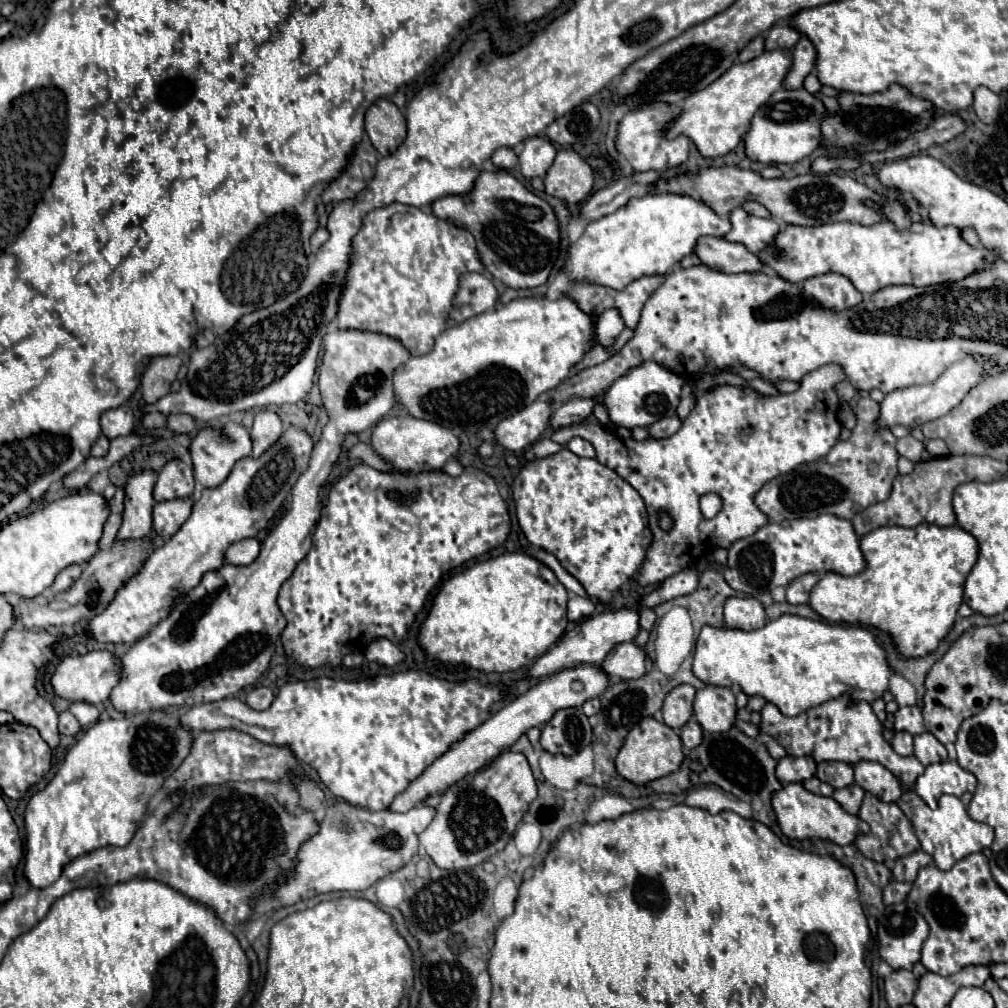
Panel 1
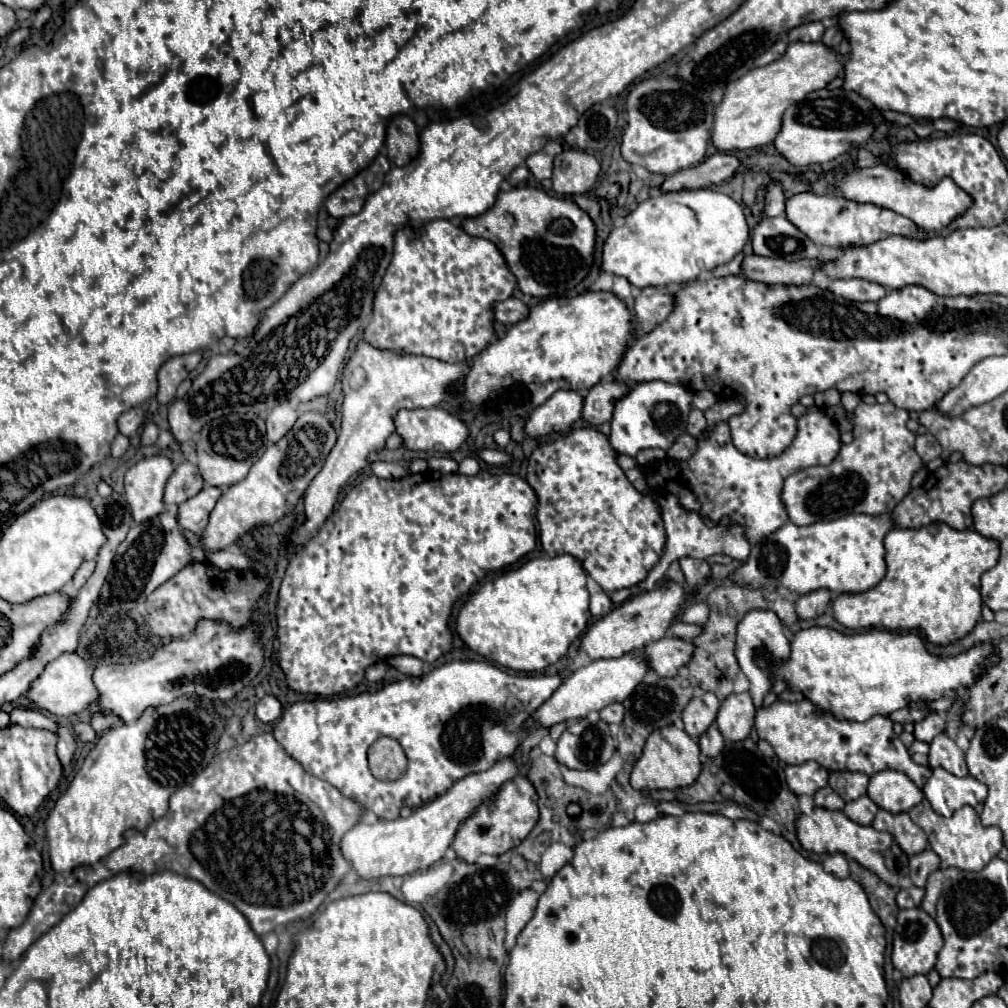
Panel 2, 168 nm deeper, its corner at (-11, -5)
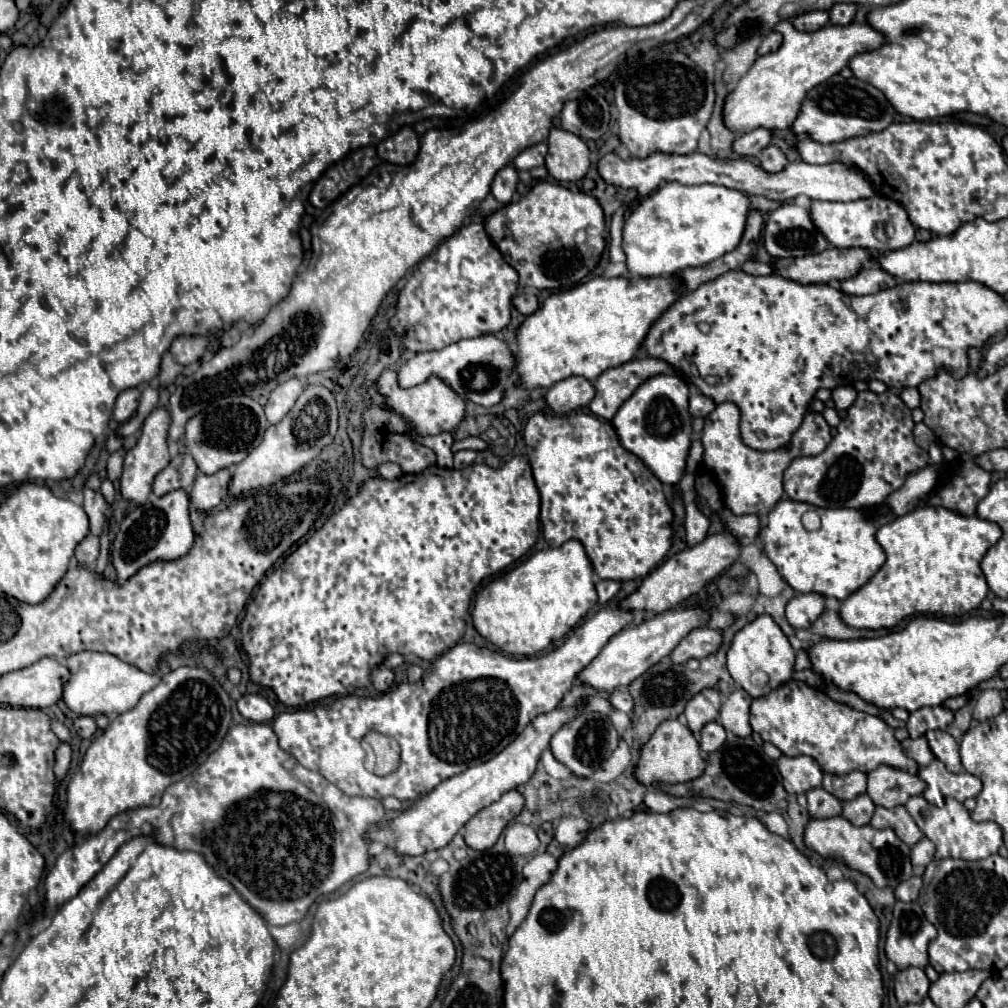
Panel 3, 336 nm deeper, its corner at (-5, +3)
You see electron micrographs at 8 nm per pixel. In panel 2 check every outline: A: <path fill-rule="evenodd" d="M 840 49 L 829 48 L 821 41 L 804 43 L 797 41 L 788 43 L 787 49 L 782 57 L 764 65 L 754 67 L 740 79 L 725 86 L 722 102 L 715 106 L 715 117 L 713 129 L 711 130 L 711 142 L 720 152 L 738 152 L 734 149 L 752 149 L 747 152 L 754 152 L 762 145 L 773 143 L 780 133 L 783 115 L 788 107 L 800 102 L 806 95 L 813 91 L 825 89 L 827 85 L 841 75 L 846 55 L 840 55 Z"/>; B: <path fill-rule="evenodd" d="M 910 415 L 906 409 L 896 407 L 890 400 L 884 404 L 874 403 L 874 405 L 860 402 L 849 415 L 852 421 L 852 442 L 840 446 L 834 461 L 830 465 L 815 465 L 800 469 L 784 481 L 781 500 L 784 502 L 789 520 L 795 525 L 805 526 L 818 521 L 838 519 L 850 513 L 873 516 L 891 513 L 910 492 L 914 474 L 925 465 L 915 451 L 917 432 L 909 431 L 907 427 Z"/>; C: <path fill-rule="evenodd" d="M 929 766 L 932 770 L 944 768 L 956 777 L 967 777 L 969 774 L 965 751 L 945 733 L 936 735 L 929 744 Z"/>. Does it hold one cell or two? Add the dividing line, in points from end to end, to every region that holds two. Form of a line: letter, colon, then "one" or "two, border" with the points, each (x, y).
A: one
B: one
C: one

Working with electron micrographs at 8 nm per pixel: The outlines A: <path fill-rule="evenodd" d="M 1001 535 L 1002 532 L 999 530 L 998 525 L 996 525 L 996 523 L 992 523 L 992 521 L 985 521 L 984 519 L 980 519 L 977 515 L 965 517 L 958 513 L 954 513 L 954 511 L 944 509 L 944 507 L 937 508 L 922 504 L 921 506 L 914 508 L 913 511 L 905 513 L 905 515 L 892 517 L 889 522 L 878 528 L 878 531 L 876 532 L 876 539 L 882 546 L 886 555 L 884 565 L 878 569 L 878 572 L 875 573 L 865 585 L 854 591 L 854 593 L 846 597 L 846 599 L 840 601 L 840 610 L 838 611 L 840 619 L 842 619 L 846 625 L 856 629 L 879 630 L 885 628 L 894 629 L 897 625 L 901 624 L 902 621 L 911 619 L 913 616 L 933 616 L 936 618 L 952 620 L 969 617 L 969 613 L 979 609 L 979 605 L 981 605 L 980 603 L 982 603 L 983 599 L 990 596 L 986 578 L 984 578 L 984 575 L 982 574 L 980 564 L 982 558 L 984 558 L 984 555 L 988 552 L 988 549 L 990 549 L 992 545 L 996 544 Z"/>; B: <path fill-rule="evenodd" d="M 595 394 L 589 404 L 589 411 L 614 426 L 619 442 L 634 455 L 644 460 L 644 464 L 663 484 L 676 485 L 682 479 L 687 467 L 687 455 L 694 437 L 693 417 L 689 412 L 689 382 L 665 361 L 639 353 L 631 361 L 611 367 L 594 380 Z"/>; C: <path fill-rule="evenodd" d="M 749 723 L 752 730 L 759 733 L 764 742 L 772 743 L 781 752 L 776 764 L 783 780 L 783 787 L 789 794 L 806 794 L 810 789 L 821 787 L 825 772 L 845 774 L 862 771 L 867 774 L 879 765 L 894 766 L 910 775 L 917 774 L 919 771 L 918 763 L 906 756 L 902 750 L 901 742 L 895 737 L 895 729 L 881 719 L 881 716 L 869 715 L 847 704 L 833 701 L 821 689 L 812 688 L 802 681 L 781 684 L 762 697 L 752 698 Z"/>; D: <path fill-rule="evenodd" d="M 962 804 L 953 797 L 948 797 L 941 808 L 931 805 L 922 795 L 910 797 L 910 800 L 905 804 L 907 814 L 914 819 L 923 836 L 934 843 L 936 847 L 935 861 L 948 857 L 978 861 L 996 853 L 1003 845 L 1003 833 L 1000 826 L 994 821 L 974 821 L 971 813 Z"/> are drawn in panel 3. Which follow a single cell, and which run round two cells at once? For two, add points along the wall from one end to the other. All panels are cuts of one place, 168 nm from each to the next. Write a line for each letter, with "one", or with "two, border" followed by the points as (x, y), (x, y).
A: one
B: two, border (679, 374), (658, 373), (649, 376), (621, 403), (610, 419), (611, 421)
C: two, border (781, 754), (794, 756), (798, 753), (805, 753), (811, 756), (824, 772)
D: one

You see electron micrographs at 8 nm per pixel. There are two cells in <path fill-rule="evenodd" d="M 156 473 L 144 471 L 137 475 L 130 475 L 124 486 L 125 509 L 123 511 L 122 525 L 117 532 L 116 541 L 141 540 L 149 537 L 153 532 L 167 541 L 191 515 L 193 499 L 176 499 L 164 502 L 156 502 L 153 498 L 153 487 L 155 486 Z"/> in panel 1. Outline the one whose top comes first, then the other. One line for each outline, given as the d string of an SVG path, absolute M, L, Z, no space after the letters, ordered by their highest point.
M144 471L128 477L124 486L125 509L116 541L141 540L152 533L152 509L156 504L153 487L156 475L153 471Z
M193 499L156 502L152 509L152 531L167 541L191 515Z

